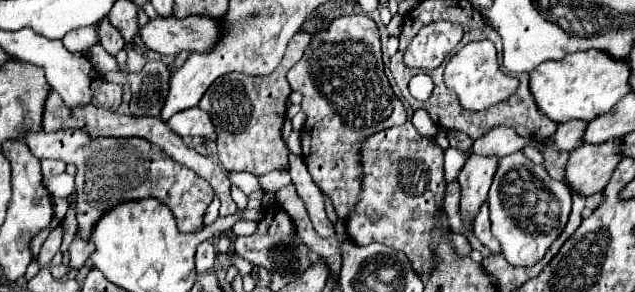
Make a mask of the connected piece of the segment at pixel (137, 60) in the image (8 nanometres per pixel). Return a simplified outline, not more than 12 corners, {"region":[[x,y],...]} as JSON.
{"region":[[126,46],[127,68],[140,72],[146,63],[135,49]]}

